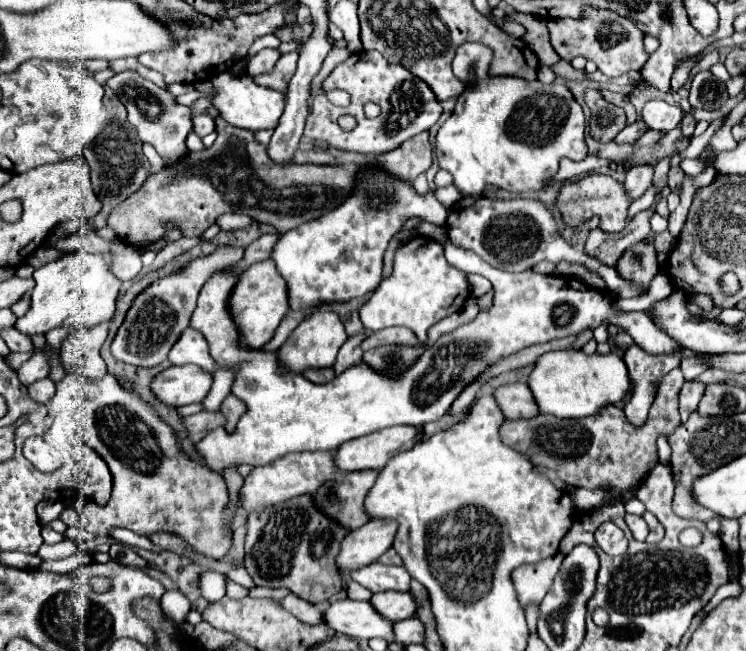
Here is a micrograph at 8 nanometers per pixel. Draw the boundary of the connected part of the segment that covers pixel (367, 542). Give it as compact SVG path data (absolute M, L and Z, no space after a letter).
M372 518L368 524L352 530L340 548L338 564L342 570L356 570L376 562L394 542L398 522L388 518Z

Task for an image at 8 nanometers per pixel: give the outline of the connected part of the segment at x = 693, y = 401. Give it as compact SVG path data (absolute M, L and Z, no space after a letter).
M684 382L682 390L680 390L680 416L682 416L682 422L688 420L688 416L698 408L698 402L700 398L704 396L704 390L706 390L706 384L704 382Z

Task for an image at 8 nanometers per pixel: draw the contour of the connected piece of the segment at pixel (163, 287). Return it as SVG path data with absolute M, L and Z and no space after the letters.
M218 246L216 252L204 258L192 260L182 272L166 276L156 280L152 286L148 286L132 304L128 310L128 316L124 324L120 326L114 342L112 342L112 354L114 358L132 364L136 368L152 368L158 366L168 358L170 348L176 344L180 334L190 326L192 312L196 308L196 298L208 276L216 272L218 268L226 268L242 260L244 248L232 248L232 246Z

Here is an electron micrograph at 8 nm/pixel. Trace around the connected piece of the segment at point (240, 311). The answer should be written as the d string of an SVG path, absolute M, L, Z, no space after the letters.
M270 258L264 262L252 264L248 270L240 274L240 282L236 284L230 298L230 310L240 328L240 334L242 334L240 342L244 346L262 348L272 340L278 324L290 310L290 304L288 304L288 286Z

